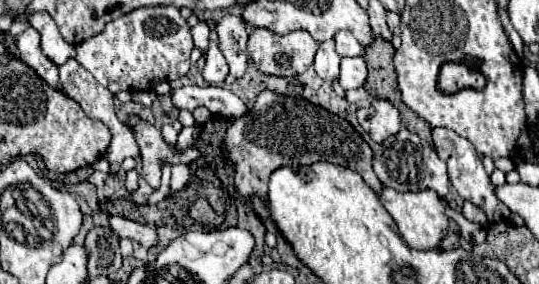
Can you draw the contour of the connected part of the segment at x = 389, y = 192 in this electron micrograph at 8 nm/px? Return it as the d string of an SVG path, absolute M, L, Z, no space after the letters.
M383 187L381 191L381 203L389 211L389 215L395 219L399 227L399 235L407 241L409 247L413 249L427 249L427 247L437 247L441 239L447 235L447 215L445 215L445 205L439 199L439 195L431 189L425 191L393 191L391 187Z

